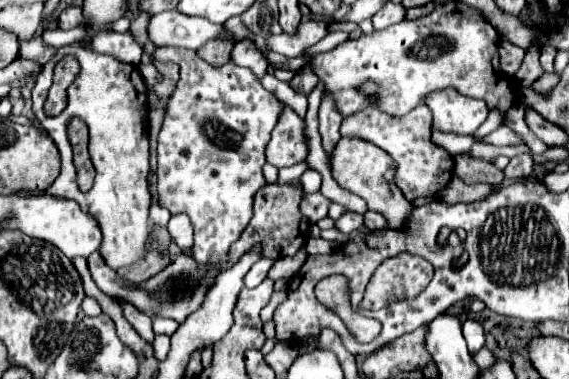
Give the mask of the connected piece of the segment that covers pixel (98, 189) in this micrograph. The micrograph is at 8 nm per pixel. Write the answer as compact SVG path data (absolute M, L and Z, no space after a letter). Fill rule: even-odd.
M79 43L61 47L57 51L55 59L51 59L43 67L43 71L37 75L37 83L33 87L33 113L37 115L37 121L47 129L47 133L55 139L55 145L61 151L61 163L63 163L59 179L55 179L55 183L47 189L47 193L63 197L63 199L75 199L83 207L83 211L95 215L95 219L99 221L101 233L103 233L103 243L101 243L99 253L101 253L103 261L115 271L123 265L139 263L147 255L149 205L151 205L151 193L149 193L147 181L145 181L145 177L149 173L149 117L147 117L147 109L149 109L147 107L147 85L145 85L145 79L143 79L143 75L139 73L137 67L119 63L111 55L99 55L99 53L93 53L93 51L87 51ZM63 55L73 55L81 65L81 73L67 91L67 95L69 95L67 109L57 117L47 117L45 111L43 111L43 103L47 99L49 87L53 83L53 69L55 69L57 61L61 61ZM73 117L83 119L89 127L89 153L91 153L91 161L93 161L95 171L97 171L95 183L89 191L81 191L79 185L77 185L77 171L75 171L75 165L73 165L73 147L67 139L67 123Z

